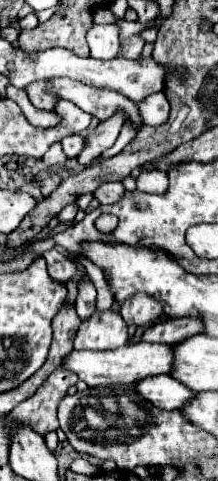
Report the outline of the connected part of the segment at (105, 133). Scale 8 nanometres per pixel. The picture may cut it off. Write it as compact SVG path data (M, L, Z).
M117 114L117 116L109 118L107 122L99 124L99 126L85 138L87 144L85 144L83 152L77 156L79 164L89 166L93 160L97 160L97 158L103 154L103 150L111 148L111 146L115 144L115 140L117 140L119 132L121 132L123 120L125 120L123 114Z

